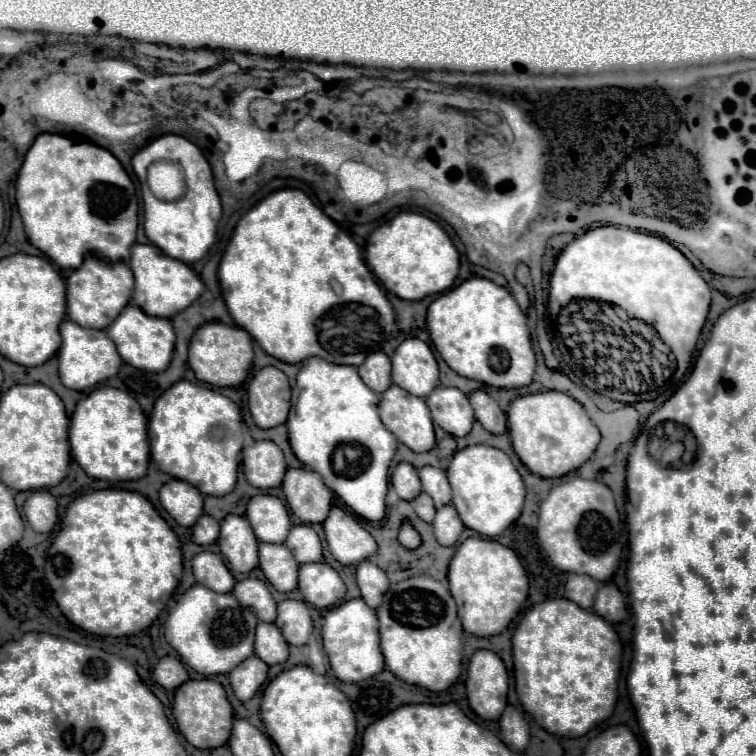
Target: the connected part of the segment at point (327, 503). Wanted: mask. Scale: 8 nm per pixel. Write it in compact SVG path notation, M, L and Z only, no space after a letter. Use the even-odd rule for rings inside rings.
M306 467L288 469L282 491L294 515L304 523L322 523L332 507L332 491L316 471Z

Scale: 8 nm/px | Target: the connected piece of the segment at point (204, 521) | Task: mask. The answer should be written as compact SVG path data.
M202 515L202 519L198 519L198 523L192 527L192 539L198 545L210 545L218 539L218 531L220 523L210 515Z

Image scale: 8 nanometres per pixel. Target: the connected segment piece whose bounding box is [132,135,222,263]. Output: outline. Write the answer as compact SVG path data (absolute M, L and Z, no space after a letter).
M162 135L154 139L152 143L148 143L146 147L142 147L132 157L132 169L138 175L138 179L144 179L146 169L156 161L176 161L186 171L188 191L178 201L160 201L154 195L142 195L144 197L144 233L158 249L162 249L164 255L184 263L194 263L202 259L212 247L216 239L216 227L222 217L222 205L214 187L212 169L206 157L202 155L202 151L180 135Z

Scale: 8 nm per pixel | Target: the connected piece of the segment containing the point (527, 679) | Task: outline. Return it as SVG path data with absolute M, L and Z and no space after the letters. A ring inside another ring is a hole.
M546 599L526 611L518 623L512 635L512 655L518 699L524 711L536 717L534 721L548 733L562 737L582 737L596 723L612 715L616 705L616 681L622 645L614 627L602 617L578 607L576 603L570 603L568 599Z

